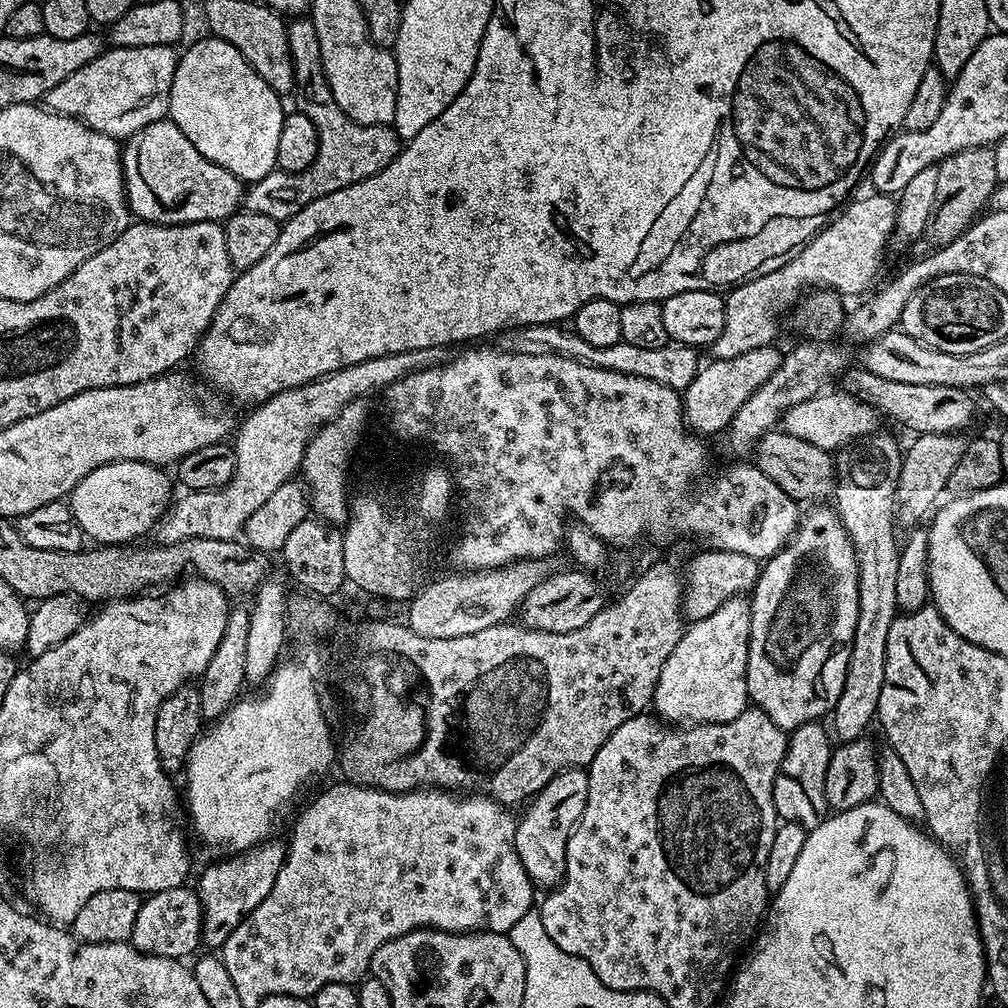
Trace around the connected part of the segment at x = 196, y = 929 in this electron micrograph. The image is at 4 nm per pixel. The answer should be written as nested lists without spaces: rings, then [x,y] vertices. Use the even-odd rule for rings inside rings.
[[[185,886],[174,890],[154,892],[141,903],[130,939],[132,947],[151,956],[165,956],[171,960],[188,958],[184,957],[188,955],[191,957],[197,951],[195,948],[201,947],[200,898],[193,889],[191,892],[190,888]]]

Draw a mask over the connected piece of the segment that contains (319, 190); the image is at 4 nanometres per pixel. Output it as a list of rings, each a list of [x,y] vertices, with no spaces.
[[[296,18],[288,24],[288,45],[294,68],[295,107],[302,114],[306,114],[306,118],[310,118],[310,122],[314,122],[318,130],[318,154],[306,170],[277,170],[266,178],[249,183],[242,201],[247,211],[266,214],[266,218],[274,218],[278,222],[289,220],[291,216],[298,214],[298,210],[326,194],[334,194],[334,190],[354,186],[378,174],[386,166],[390,166],[390,162],[394,162],[394,158],[402,150],[402,141],[395,128],[354,122],[342,111],[338,102],[334,102],[322,71],[318,34],[311,19]]]

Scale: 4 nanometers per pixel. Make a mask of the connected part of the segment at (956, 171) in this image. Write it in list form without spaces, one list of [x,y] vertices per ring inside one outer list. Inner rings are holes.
[[[963,148],[962,151],[940,161],[935,173],[934,203],[926,233],[928,232],[936,246],[955,244],[957,238],[976,223],[981,213],[989,207],[992,194],[998,187],[992,148]]]

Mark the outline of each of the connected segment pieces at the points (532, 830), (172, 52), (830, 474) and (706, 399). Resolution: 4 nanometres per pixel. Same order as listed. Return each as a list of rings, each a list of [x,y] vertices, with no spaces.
[[[568,768],[550,778],[543,790],[531,797],[524,817],[516,820],[518,858],[522,858],[522,866],[537,889],[551,890],[563,880],[566,870],[566,842],[580,823],[586,810],[587,797],[587,771],[584,768]]]
[[[171,44],[162,46],[134,46],[133,48],[117,48],[115,46],[101,51],[98,58],[94,58],[82,70],[74,70],[54,90],[50,90],[44,97],[43,103],[48,111],[58,112],[61,116],[73,116],[89,128],[98,130],[107,136],[127,138],[138,130],[150,126],[150,122],[163,120],[168,115],[168,99],[170,86],[174,82],[174,70],[178,59],[178,52]]]
[[[783,430],[767,432],[754,445],[754,463],[757,468],[770,478],[793,501],[812,500],[820,502],[823,496],[831,497],[836,483],[836,465],[831,451],[814,446],[814,442],[806,442],[802,438],[794,438],[794,434]]]
[[[771,343],[729,360],[709,359],[709,364],[697,371],[690,386],[682,392],[684,418],[689,429],[704,438],[709,438],[715,432],[723,433],[746,398],[750,398],[750,394],[754,394],[754,390],[761,388],[772,377],[774,370],[778,370],[782,352],[776,347],[775,343]]]

